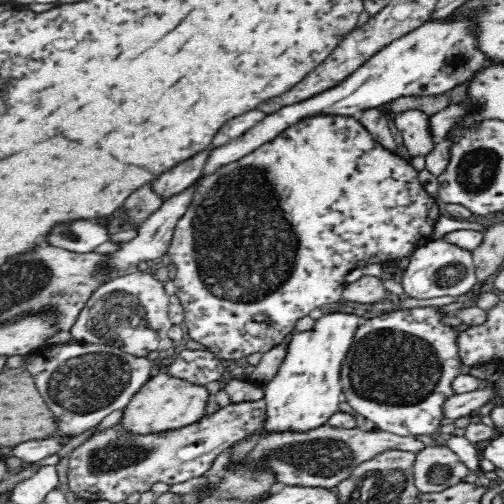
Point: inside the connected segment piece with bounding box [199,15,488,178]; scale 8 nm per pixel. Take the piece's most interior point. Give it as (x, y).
(442, 53)

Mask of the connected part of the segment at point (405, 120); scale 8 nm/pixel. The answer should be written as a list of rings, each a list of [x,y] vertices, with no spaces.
[[[420,110],[402,111],[394,124],[412,156],[426,156],[436,144],[429,131],[429,115]]]

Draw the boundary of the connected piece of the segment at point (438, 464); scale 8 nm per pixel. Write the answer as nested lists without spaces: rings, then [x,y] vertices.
[[[446,445],[427,446],[416,454],[414,484],[419,492],[446,490],[470,474],[459,457]]]

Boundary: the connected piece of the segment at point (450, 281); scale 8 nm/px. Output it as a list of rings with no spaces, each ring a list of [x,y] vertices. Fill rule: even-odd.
[[[443,238],[433,239],[412,254],[406,272],[402,274],[401,284],[406,296],[412,298],[458,297],[472,293],[478,286],[472,251],[446,242]]]

